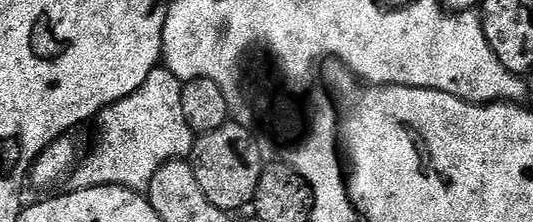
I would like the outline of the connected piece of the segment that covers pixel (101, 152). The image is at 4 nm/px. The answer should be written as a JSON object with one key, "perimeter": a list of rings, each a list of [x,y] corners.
{"perimeter":[[[166,66],[155,67],[149,77],[129,97],[107,107],[97,117],[99,136],[91,147],[91,152],[82,156],[81,162],[69,176],[69,183],[76,191],[90,187],[128,187],[131,191],[146,192],[156,182],[159,170],[171,159],[187,159],[195,147],[197,136],[185,121],[185,108],[181,106],[183,83],[173,77]]]}

